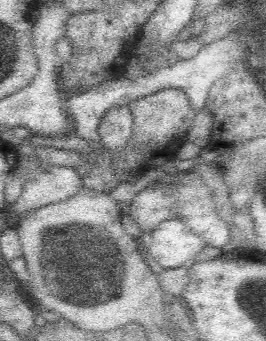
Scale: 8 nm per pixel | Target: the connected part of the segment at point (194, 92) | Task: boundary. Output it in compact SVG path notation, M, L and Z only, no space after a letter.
M218 39L208 45L187 48L183 51L182 59L184 61L178 61L174 65L156 69L152 73L143 73L133 80L123 76L118 79L105 81L83 93L72 92L67 94L63 103L68 106L68 113L72 115L72 119L75 119L75 124L72 126L72 134L75 140L80 142L94 140L94 142L100 143L97 128L99 127L101 117L108 110L124 102L126 104L133 103L139 97L156 93L156 91L161 89L181 89L187 95L189 104L196 113L205 109L206 95L208 95L210 85L220 75L224 75L228 71L228 67L230 67L230 51L232 51L230 43Z

